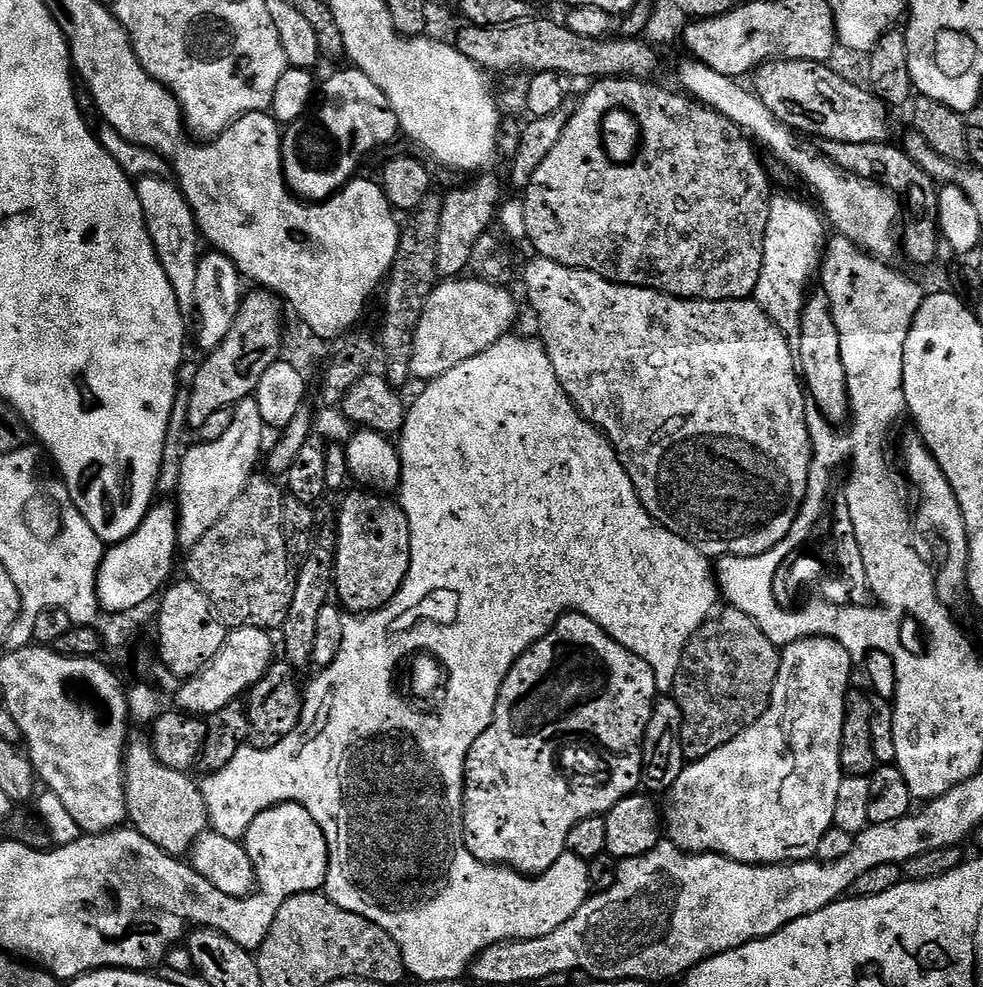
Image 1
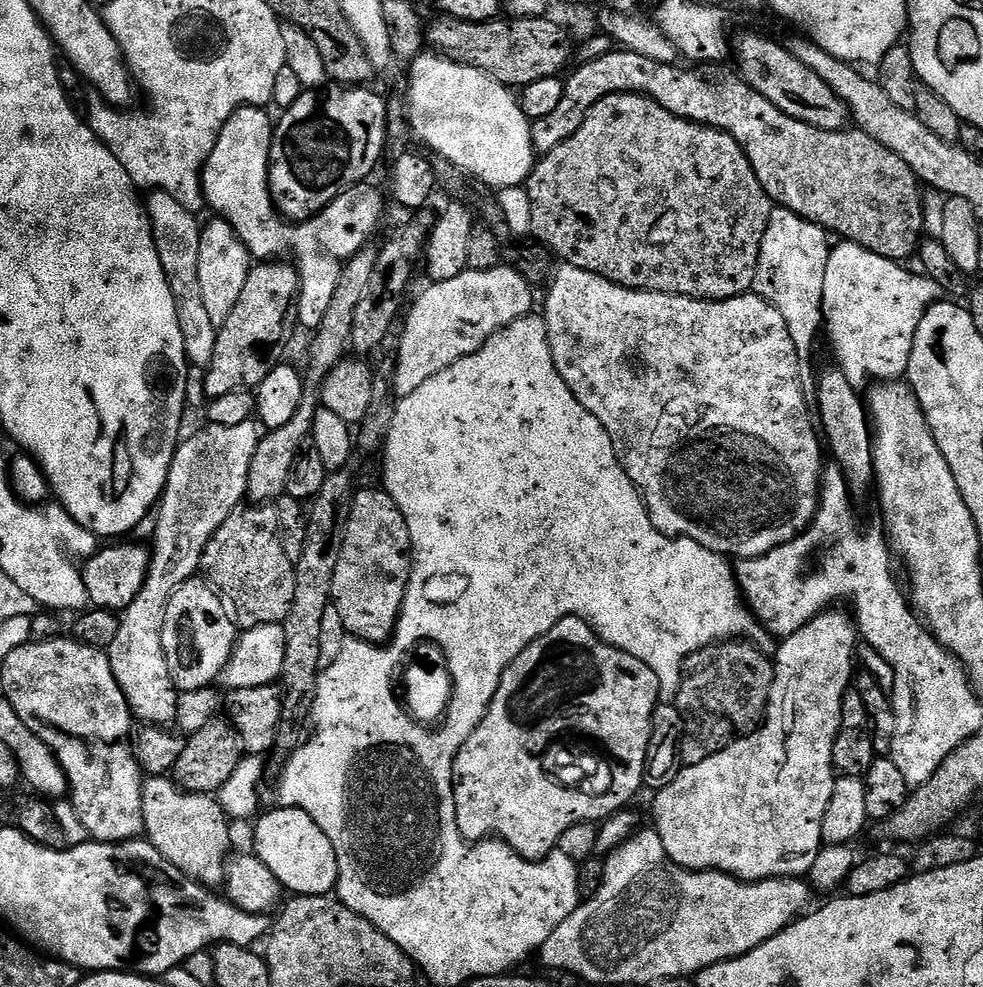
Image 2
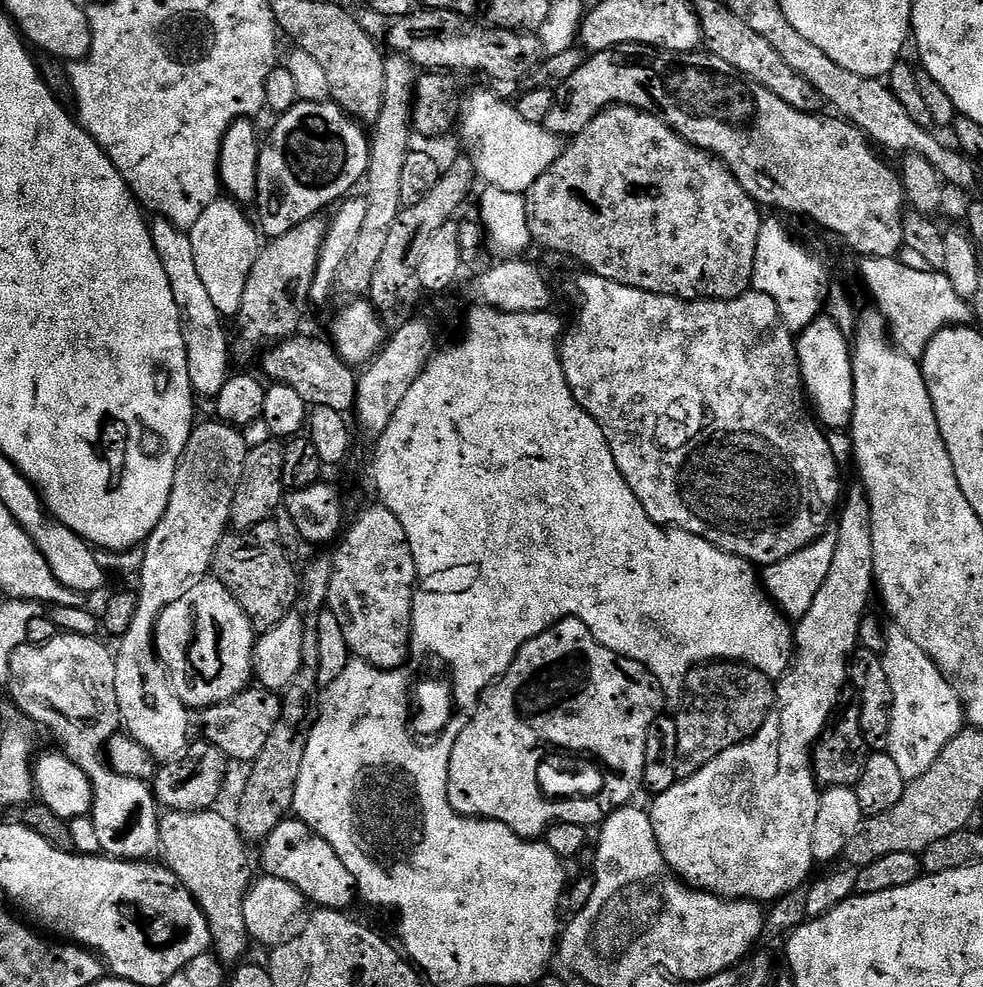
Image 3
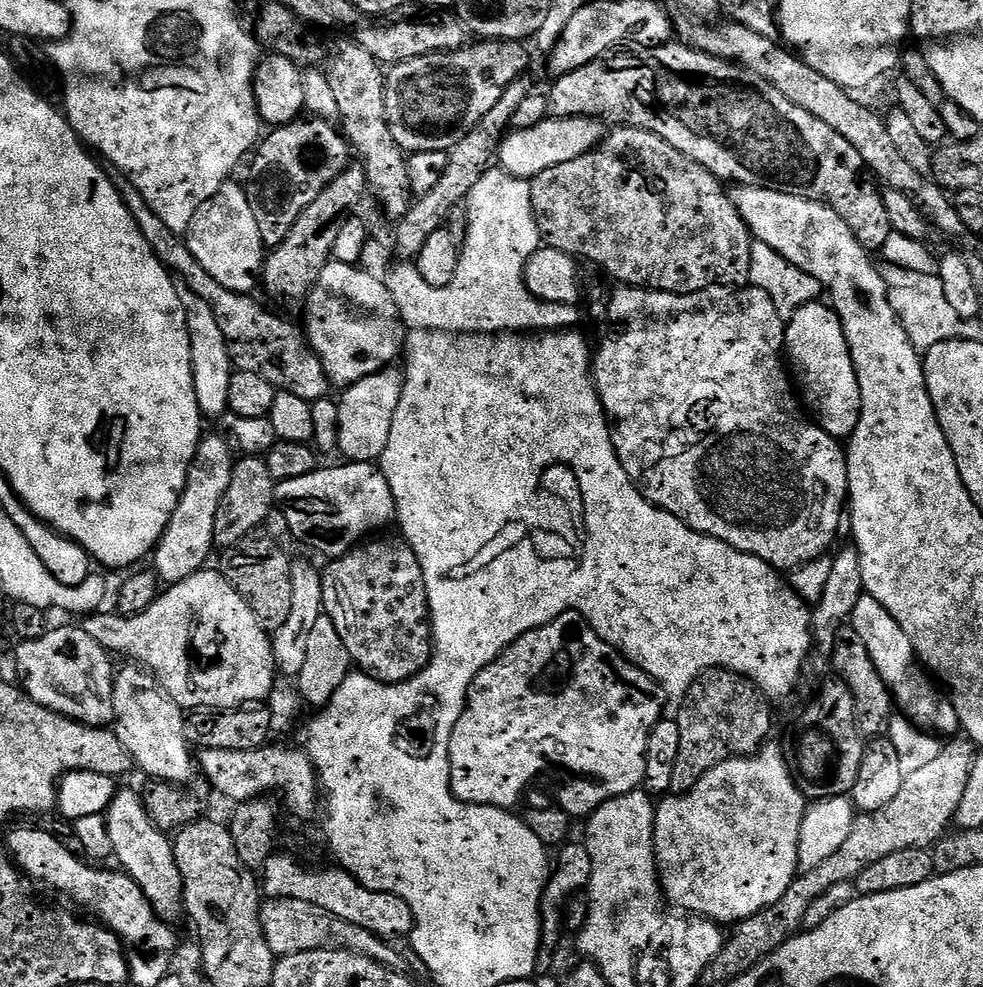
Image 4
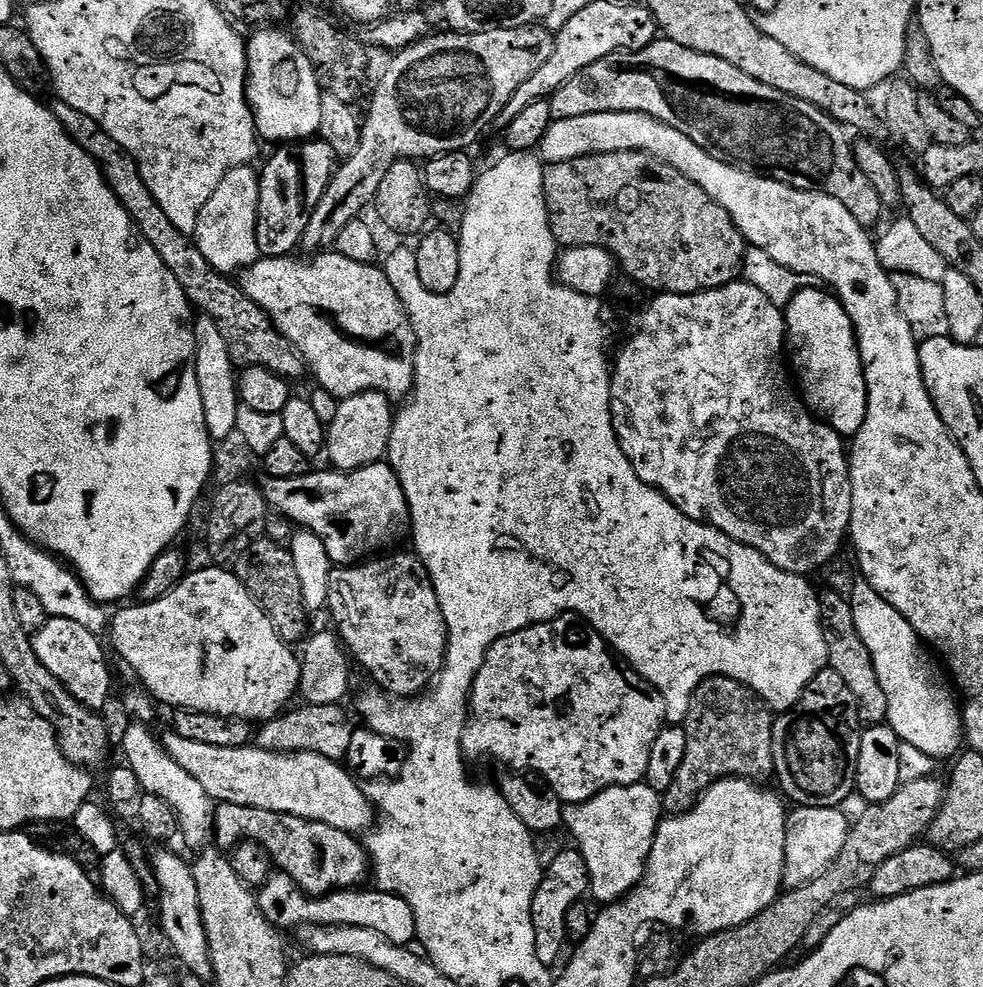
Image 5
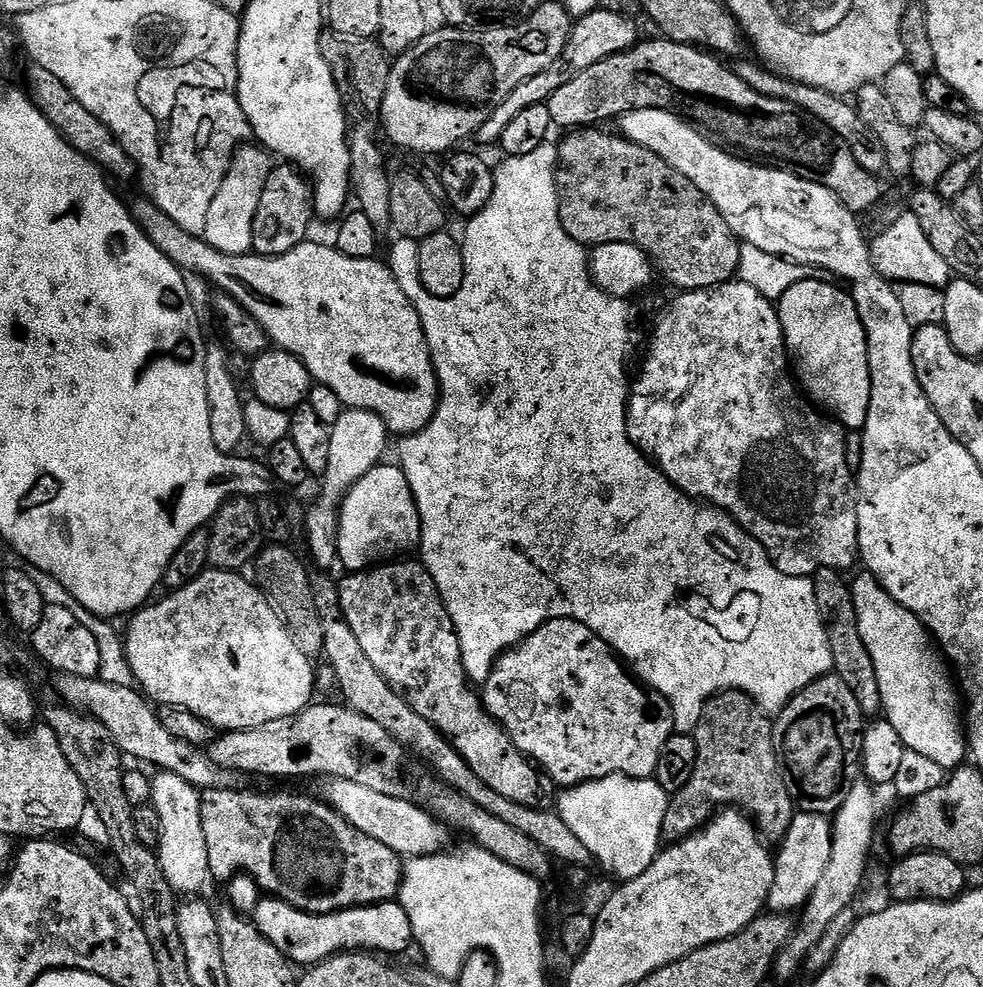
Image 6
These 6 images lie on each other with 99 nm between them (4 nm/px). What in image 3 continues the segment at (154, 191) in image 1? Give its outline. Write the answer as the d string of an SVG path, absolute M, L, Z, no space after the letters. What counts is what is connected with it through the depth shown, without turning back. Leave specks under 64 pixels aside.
M156 218L156 221L153 219L150 227L152 241L158 250L158 258L162 262L162 270L166 270L166 278L170 278L170 290L174 290L176 305L180 308L180 325L184 331L192 391L199 395L201 392L208 398L215 398L222 390L222 386L226 386L230 375L228 332L224 329L225 317L221 316L220 311L214 306L206 285L198 275L191 235L185 229L163 218Z

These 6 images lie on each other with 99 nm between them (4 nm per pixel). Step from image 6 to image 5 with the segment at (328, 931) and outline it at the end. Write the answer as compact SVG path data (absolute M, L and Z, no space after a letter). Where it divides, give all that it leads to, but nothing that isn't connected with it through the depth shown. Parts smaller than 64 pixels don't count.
M279 870L258 889L262 914L277 930L284 928L309 928L310 926L366 926L366 930L378 930L390 942L411 945L416 940L414 910L402 898L389 892L371 890L341 890L329 892L327 896L309 896L296 883Z

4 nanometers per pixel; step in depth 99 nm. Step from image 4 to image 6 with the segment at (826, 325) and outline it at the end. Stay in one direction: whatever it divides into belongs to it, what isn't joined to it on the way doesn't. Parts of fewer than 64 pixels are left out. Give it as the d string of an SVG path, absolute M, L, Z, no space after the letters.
M816 280L798 282L797 285L790 286L780 297L778 315L784 331L784 346L788 349L791 363L794 365L795 379L806 393L807 399L823 409L825 413L831 414L836 423L843 424L845 429L860 430L863 429L868 417L872 393L868 339L851 295L843 287L840 287L841 289L836 287L835 283L827 284Z

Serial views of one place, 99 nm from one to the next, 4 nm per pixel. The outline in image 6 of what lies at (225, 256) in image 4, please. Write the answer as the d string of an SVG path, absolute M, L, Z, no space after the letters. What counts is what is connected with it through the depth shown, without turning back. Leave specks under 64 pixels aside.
M252 142L236 149L230 162L230 170L226 170L226 178L222 178L222 190L214 194L214 202L210 202L210 214L206 214L203 239L207 240L210 246L214 246L214 250L239 256L246 256L252 252L254 214L258 210L262 190L274 167L274 160L271 159L273 160L273 157L263 147Z

